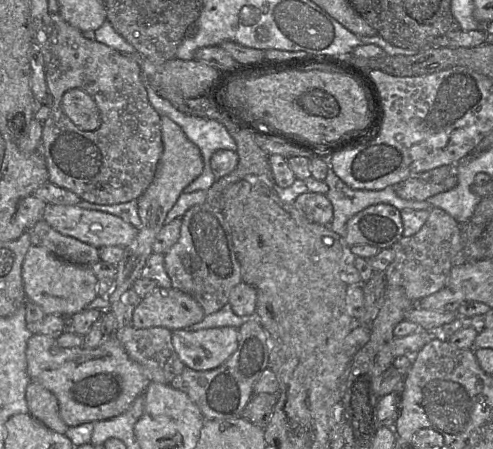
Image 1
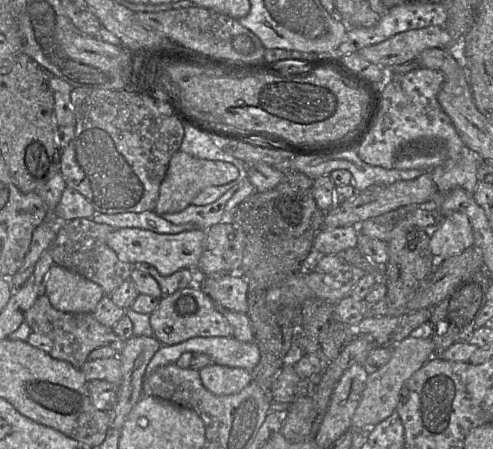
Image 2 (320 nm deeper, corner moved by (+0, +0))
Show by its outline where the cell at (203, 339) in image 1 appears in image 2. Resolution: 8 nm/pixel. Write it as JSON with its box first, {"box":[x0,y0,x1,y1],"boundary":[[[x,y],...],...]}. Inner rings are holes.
{"box":[199,363,252,395],"boundary":[[[214,363],[199,370],[203,385],[215,395],[231,395],[240,392],[252,380],[246,369]]]}

